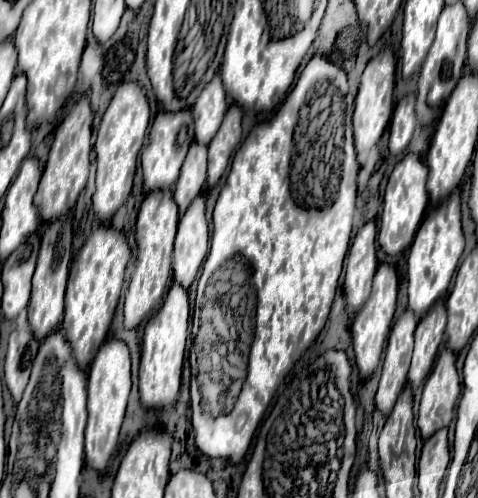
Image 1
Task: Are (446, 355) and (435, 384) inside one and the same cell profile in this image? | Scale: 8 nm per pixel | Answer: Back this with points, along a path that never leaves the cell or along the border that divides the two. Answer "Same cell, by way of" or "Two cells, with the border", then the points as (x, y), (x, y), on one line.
Same cell, by way of (436, 378)

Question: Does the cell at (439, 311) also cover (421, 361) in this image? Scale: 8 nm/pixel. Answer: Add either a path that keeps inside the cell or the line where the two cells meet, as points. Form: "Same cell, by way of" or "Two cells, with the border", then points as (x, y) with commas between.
Same cell, by way of (431, 324), (421, 353)

